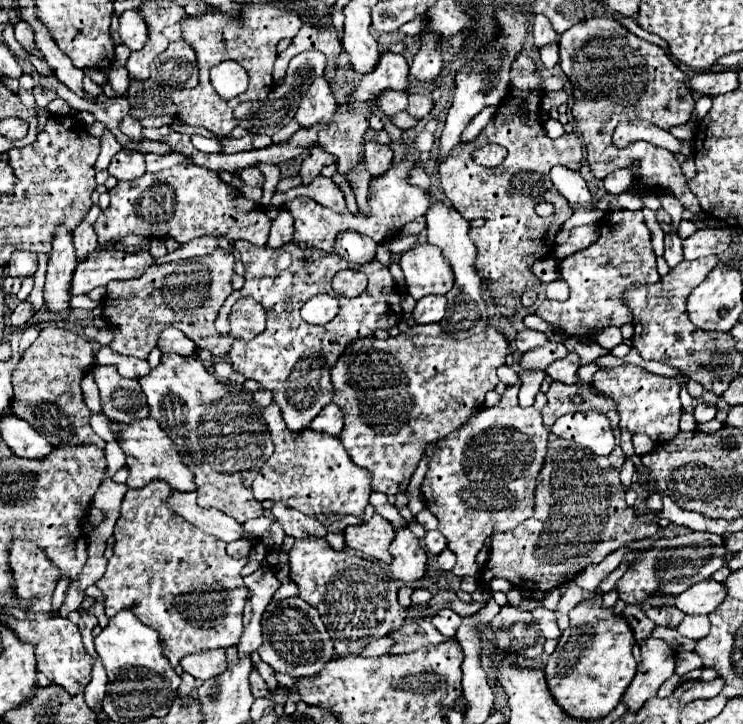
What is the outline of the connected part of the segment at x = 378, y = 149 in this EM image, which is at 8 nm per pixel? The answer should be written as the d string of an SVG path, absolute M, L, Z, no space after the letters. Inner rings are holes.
M377 140L365 142L365 168L371 176L381 176L383 172L387 172L387 168L391 166L391 158L393 152L387 144L381 144Z

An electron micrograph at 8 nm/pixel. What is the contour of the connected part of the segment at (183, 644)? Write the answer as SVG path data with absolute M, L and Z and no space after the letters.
M163 502L159 510L147 510L143 506L123 508L113 536L113 556L105 574L97 580L97 586L105 594L109 618L123 608L133 610L143 624L159 632L165 642L165 656L173 668L187 654L229 648L239 642L243 632L243 606L249 596L241 576L245 562L227 556L223 540L175 516Z

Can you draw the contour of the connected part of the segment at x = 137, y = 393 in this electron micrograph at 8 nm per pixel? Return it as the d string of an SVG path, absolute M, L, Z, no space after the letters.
M95 366L93 376L99 386L101 406L107 418L121 424L133 424L149 418L147 398L143 396L137 380L123 378L115 368L107 366Z

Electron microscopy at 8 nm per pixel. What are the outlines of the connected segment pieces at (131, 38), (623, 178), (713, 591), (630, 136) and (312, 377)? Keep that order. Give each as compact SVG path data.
M127 10L121 14L119 38L131 50L139 50L147 42L147 26L143 24L143 18L135 10Z
M633 164L631 168L617 168L617 170L613 170L605 180L603 180L603 184L605 184L605 190L609 192L609 194L621 194L621 192L625 192L631 184L633 184L633 174L637 172L639 168L637 168L637 164Z
M703 580L679 594L675 606L681 608L685 614L709 614L725 600L725 596L727 590L723 582Z
M621 122L615 128L612 136L613 143L618 148L625 148L631 142L647 140L659 148L666 148L672 153L679 153L680 142L669 132L655 128L649 122Z
M237 240L233 248L241 252L241 262L245 264L245 286L241 290L235 290L221 306L215 320L217 330L221 334L229 334L229 312L239 298L249 296L265 308L267 328L253 340L235 338L227 356L233 364L233 370L257 380L263 388L273 392L273 400L281 406L287 428L291 432L301 432L311 424L317 412L321 412L323 406L333 400L335 390L331 384L331 368L335 366L347 344L357 338L373 336L379 328L391 330L401 322L403 310L395 280L391 278L389 268L377 260L359 264L355 270L367 274L367 290L357 298L337 296L339 314L323 326L313 326L299 316L301 306L315 294L335 294L331 288L331 280L335 272L351 268L347 260L337 254L327 254L319 248L299 246L295 240L283 244L281 248L271 248L269 244L253 246L245 240Z

